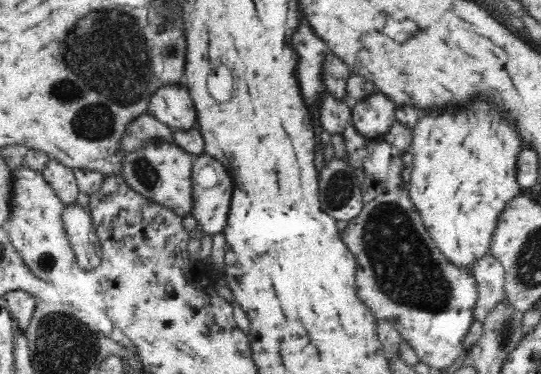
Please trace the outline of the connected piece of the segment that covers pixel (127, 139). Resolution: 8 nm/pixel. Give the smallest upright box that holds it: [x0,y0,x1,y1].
[121,112,172,152]

